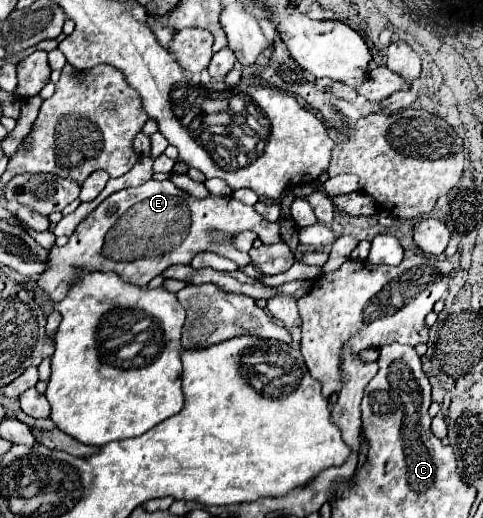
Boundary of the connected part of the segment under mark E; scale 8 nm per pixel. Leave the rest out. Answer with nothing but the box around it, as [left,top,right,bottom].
[38,180,284,302]

